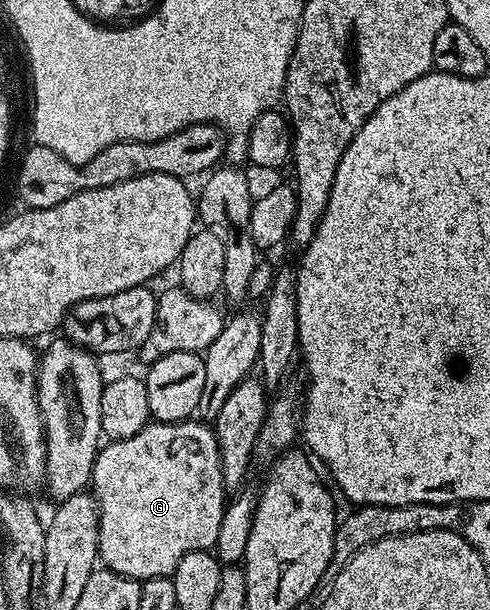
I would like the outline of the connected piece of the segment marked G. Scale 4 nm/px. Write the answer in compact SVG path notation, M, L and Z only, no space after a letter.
M196 418L176 424L149 422L130 438L105 443L94 462L90 492L100 507L99 563L111 572L141 582L155 576L171 577L186 554L206 552L216 546L226 493L215 431Z

